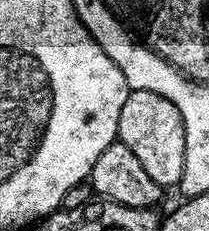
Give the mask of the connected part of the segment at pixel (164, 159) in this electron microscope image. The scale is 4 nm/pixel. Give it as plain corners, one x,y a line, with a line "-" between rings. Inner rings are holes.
149,89
131,90
126,103
122,103
122,115
118,115
118,139
134,151
142,167
146,167
146,175
150,175
154,183
161,187
179,186
186,163
186,135
182,115
170,99

